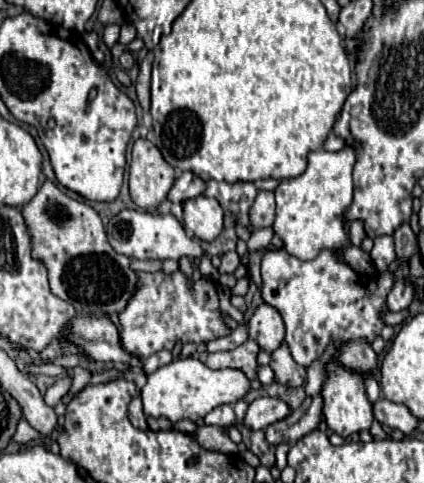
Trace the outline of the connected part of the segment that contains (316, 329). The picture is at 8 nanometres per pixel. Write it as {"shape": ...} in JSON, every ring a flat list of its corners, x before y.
{"shape":[[391,236,375,238,371,260,379,272,373,278,357,274,349,264,335,264,337,260,331,250,321,250,313,260,299,260,285,250,265,252,261,262,261,296,267,304,279,310,287,328,285,342,297,364,309,366,315,362,329,340,335,344,355,338,367,338,373,342,381,334,381,328,385,326,381,314,387,310,385,298,393,286,393,274,389,272,389,264,395,260]]}

